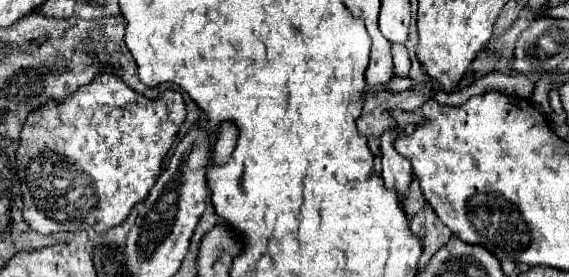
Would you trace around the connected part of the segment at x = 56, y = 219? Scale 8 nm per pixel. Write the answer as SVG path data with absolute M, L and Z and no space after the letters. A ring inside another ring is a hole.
M98 75L92 83L82 85L64 101L44 103L28 115L20 147L16 151L16 169L22 183L24 219L40 235L74 231L76 223L94 227L100 235L122 223L132 207L146 199L148 191L160 175L164 155L186 117L186 105L178 91L164 91L158 99L148 99L130 89L118 75Z

